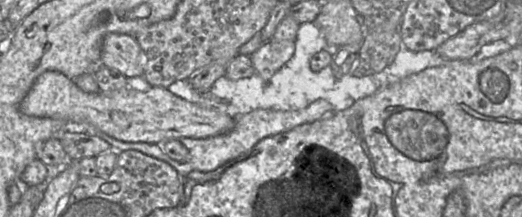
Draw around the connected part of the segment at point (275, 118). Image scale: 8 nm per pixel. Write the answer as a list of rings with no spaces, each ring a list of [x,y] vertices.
[[[318,99],[306,108],[299,110],[283,111],[274,109],[256,109],[246,114],[237,115],[236,117],[233,117],[235,119],[233,129],[227,133],[207,138],[179,138],[182,144],[189,151],[189,159],[184,163],[178,162],[168,156],[163,150],[163,145],[159,146],[156,143],[146,142],[125,142],[113,138],[103,132],[99,132],[99,138],[107,141],[114,151],[138,150],[144,154],[168,163],[178,172],[179,175],[187,177],[187,175],[194,171],[214,171],[247,154],[258,144],[258,142],[266,137],[282,133],[301,124],[314,122],[333,112],[332,105],[328,101]]]

